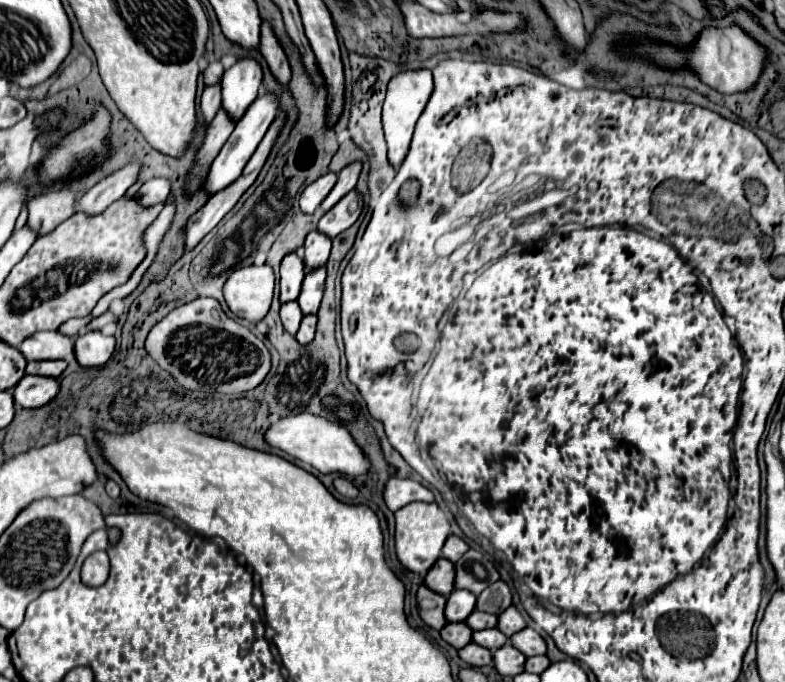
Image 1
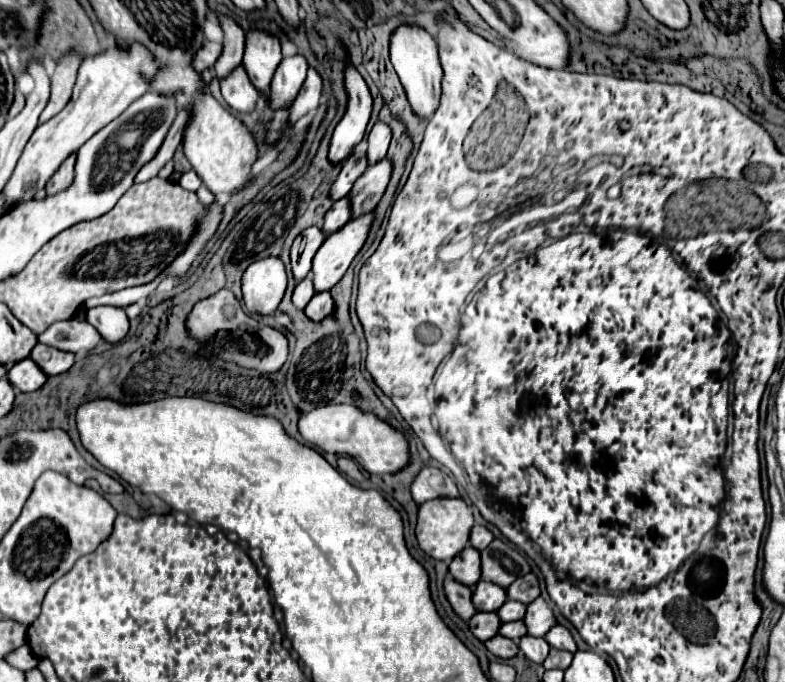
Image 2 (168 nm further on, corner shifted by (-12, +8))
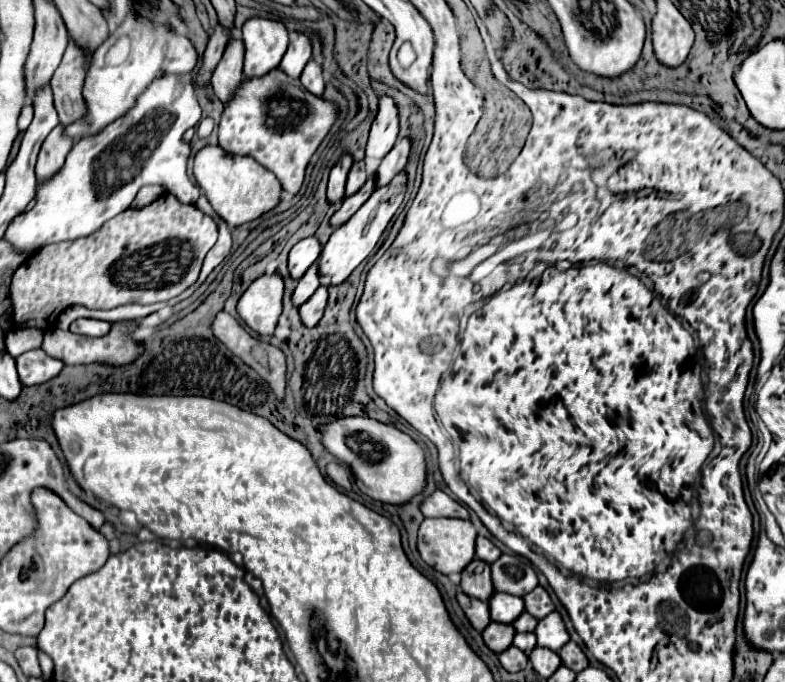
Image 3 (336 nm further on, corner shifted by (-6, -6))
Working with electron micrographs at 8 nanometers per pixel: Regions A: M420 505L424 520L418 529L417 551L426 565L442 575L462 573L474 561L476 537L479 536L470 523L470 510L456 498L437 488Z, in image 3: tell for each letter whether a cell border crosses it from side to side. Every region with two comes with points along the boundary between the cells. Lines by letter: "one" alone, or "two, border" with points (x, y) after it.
A: two, border (424, 518), (444, 516), (468, 520)

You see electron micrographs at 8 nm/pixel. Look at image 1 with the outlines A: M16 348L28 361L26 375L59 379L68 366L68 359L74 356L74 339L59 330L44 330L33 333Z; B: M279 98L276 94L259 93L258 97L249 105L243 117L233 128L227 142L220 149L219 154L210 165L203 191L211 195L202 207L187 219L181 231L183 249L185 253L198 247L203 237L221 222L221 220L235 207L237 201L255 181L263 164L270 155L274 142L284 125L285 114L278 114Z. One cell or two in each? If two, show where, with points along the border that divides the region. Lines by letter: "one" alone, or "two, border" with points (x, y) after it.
A: two, border (67, 359), (55, 358), (31, 360), (28, 362)
B: two, border (278, 116), (264, 133), (260, 143), (241, 170), (239, 176), (225, 188), (211, 195)

